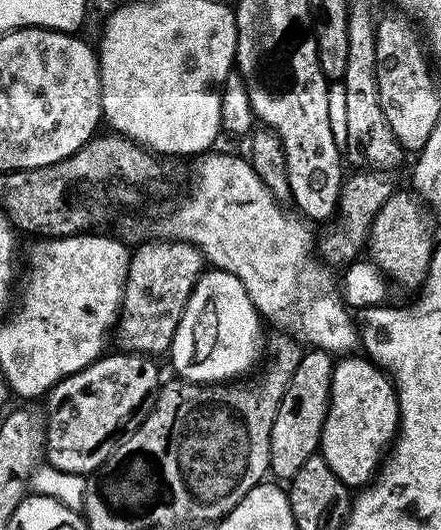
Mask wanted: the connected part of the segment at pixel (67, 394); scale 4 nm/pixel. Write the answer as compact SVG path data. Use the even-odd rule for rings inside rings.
M103 354L92 365L80 369L80 373L64 377L44 396L44 459L64 473L93 475L114 451L122 422L127 419L131 428L139 427L154 408L160 386L158 367L154 364L157 362L148 355L110 354Z

